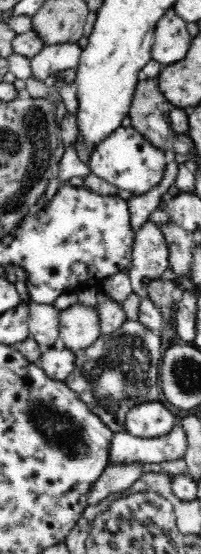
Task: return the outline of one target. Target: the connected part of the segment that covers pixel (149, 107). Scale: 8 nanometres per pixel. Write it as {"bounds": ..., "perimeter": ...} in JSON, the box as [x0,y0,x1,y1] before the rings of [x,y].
{"bounds":[128,79,175,157],"perimeter":[[[157,79],[139,80],[128,116],[132,126],[149,140],[153,147],[165,151],[170,157],[174,153],[175,132],[171,129],[169,112],[173,105],[161,93]]]}

